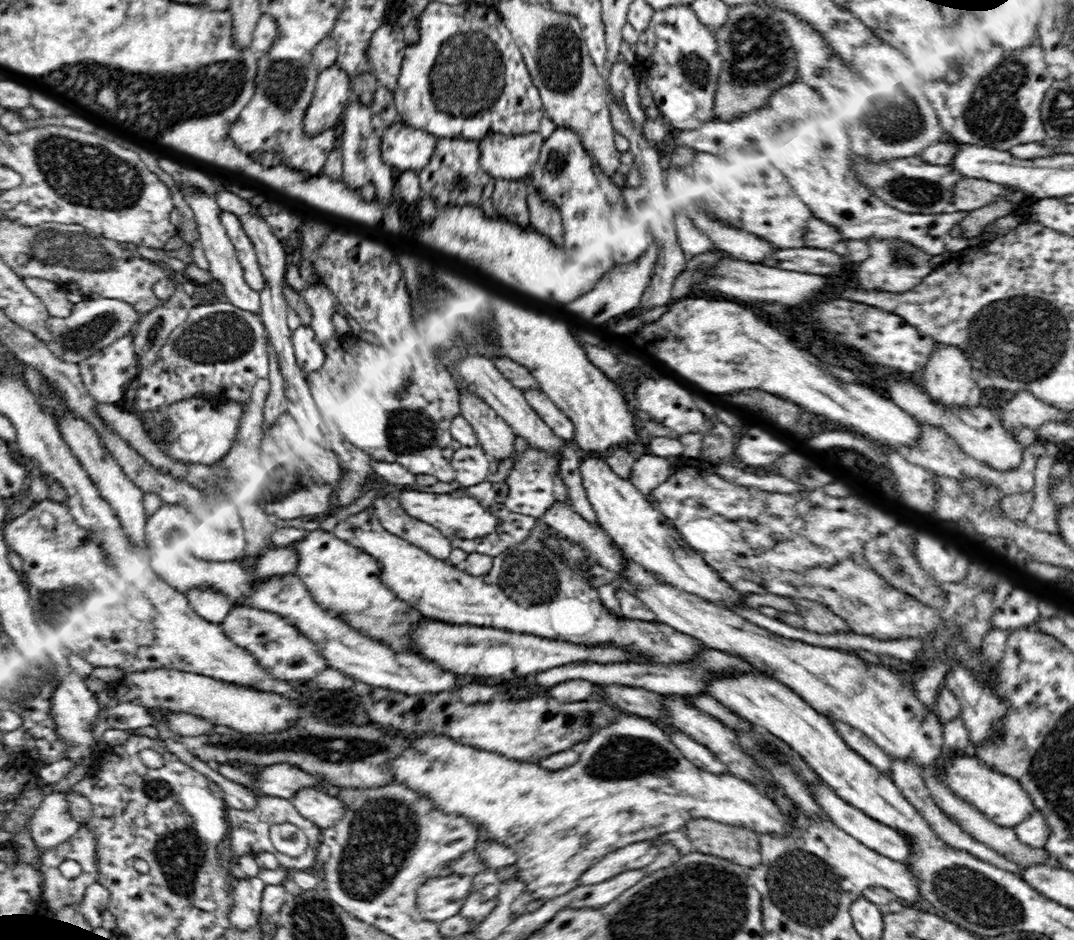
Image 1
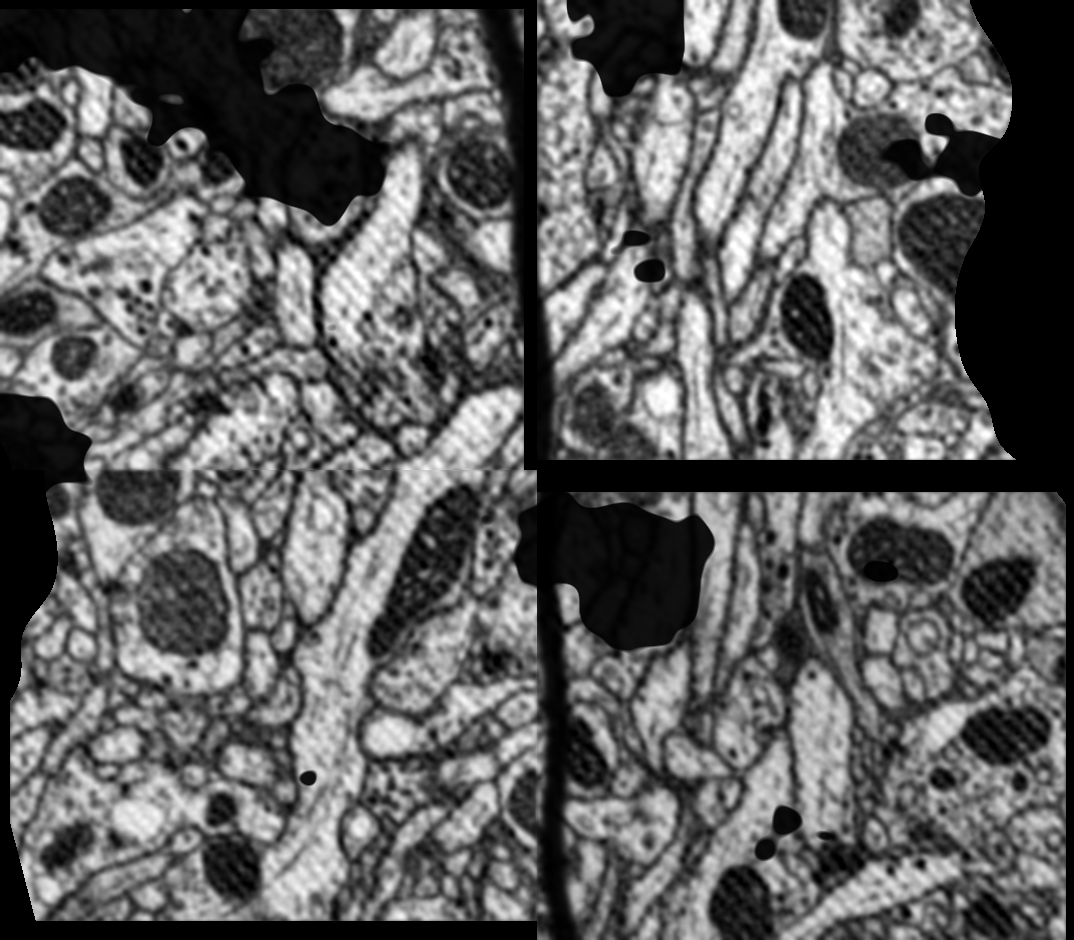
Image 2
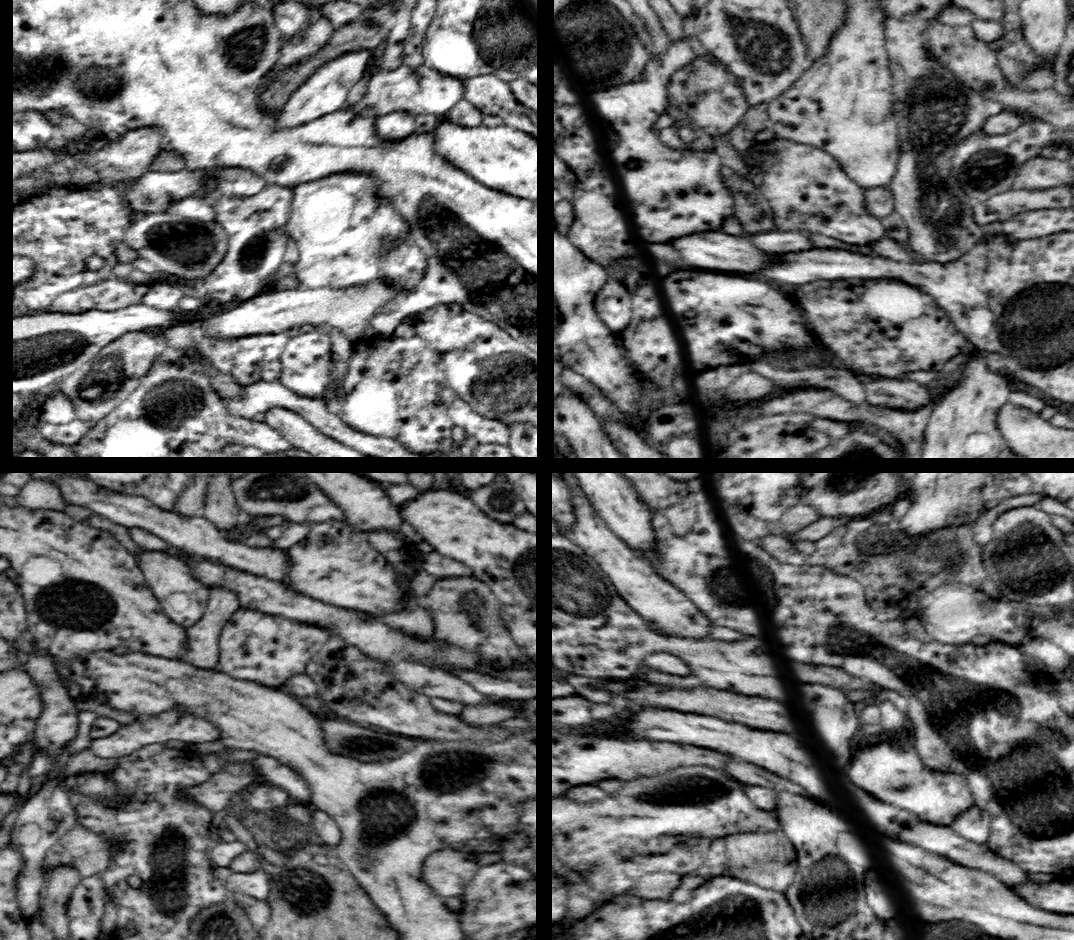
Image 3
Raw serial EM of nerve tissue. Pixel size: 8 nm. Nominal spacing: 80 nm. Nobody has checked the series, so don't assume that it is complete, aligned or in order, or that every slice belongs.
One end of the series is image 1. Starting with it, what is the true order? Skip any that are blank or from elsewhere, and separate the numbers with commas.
1, 2, 3

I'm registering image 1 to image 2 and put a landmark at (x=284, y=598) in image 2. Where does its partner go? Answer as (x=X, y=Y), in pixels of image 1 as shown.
(x=436, y=194)

